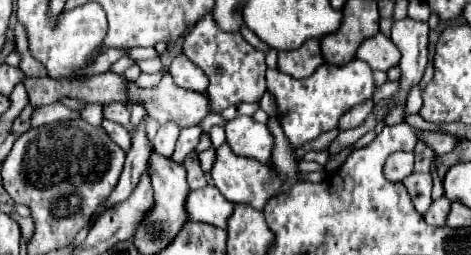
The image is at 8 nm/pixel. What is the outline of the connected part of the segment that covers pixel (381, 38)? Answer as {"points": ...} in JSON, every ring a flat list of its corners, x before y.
{"points":[[376,34,374,38,368,38,356,54,360,60,364,60,372,70,390,70,394,66,398,66,400,62,400,52,396,50,394,42,390,42,390,38,386,38,384,34]]}

